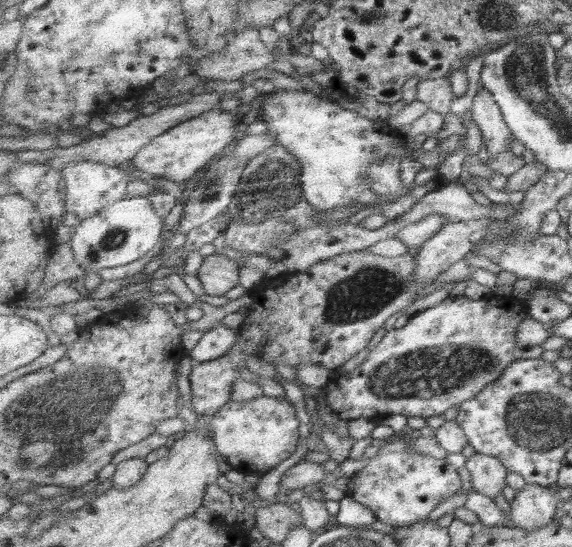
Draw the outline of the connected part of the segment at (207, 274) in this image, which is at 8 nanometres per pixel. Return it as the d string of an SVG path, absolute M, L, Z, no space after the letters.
M222 254L206 256L199 271L198 279L208 295L226 295L230 289L238 287L238 269L236 261Z

